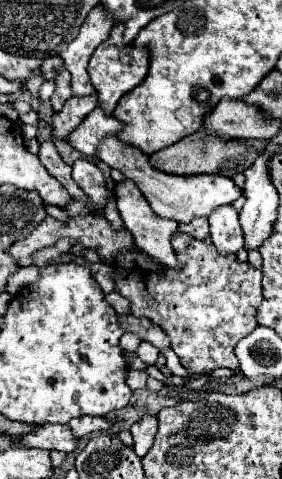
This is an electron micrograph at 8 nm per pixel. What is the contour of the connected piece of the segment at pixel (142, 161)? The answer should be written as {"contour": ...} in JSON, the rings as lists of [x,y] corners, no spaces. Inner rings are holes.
{"contour":[[[107,136],[97,150],[97,156],[111,168],[119,170],[125,178],[133,180],[143,196],[149,200],[155,214],[161,218],[171,218],[175,222],[191,222],[193,218],[207,218],[219,206],[233,204],[237,198],[243,196],[243,188],[239,188],[231,178],[221,174],[195,174],[195,176],[173,176],[155,170],[149,164],[149,156],[145,156],[139,148],[123,144],[119,138]]]}

